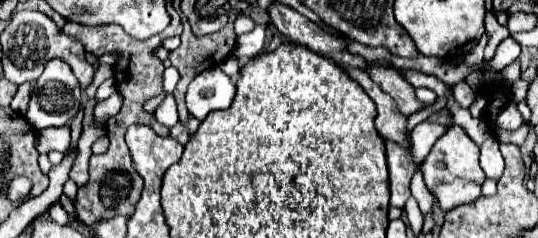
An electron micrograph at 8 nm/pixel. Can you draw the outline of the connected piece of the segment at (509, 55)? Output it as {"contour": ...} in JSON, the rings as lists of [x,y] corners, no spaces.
{"contour":[[[508,37],[508,39],[504,39],[500,43],[500,47],[496,49],[496,55],[492,57],[492,61],[488,61],[488,67],[494,69],[494,71],[500,71],[506,65],[510,65],[512,61],[516,61],[518,55],[520,55],[520,51],[522,51],[520,45],[512,37]]]}

